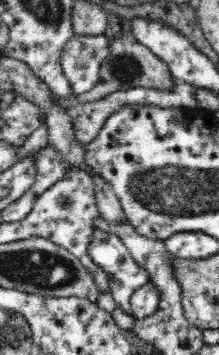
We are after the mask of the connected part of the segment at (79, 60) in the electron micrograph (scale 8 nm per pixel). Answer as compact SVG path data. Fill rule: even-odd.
M104 35L73 36L61 51L61 69L69 81L69 96L87 94L99 80L99 64L109 54L110 42Z

